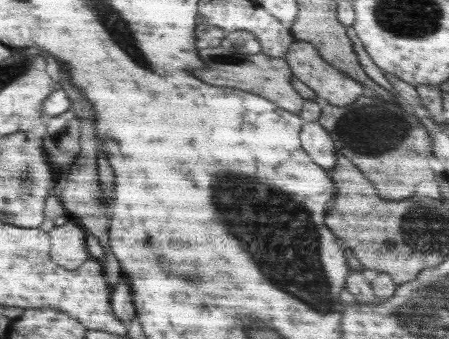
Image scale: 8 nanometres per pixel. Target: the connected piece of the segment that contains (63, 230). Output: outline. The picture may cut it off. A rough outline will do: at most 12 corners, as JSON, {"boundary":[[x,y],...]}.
{"boundary":[[54,226],[52,260],[74,271],[90,258],[86,230]]}

